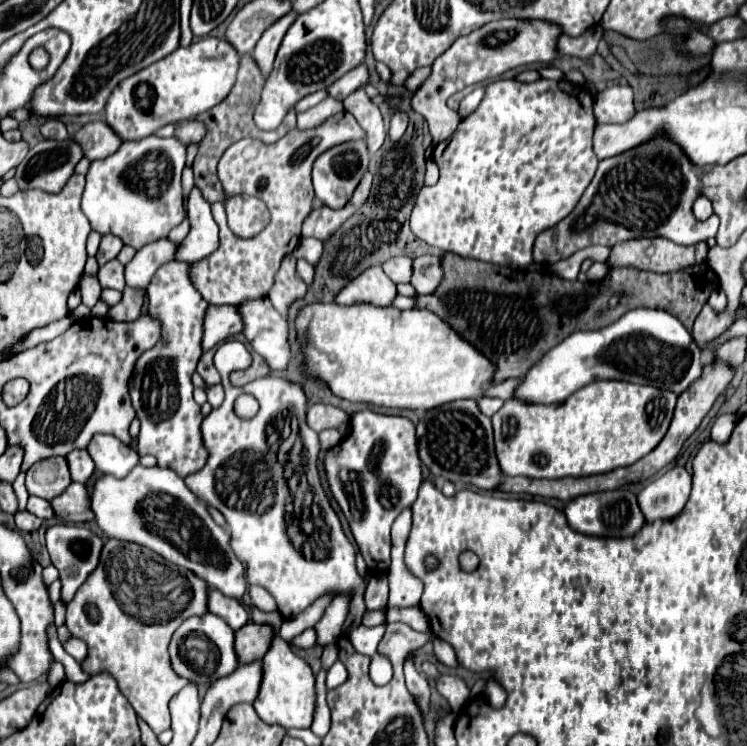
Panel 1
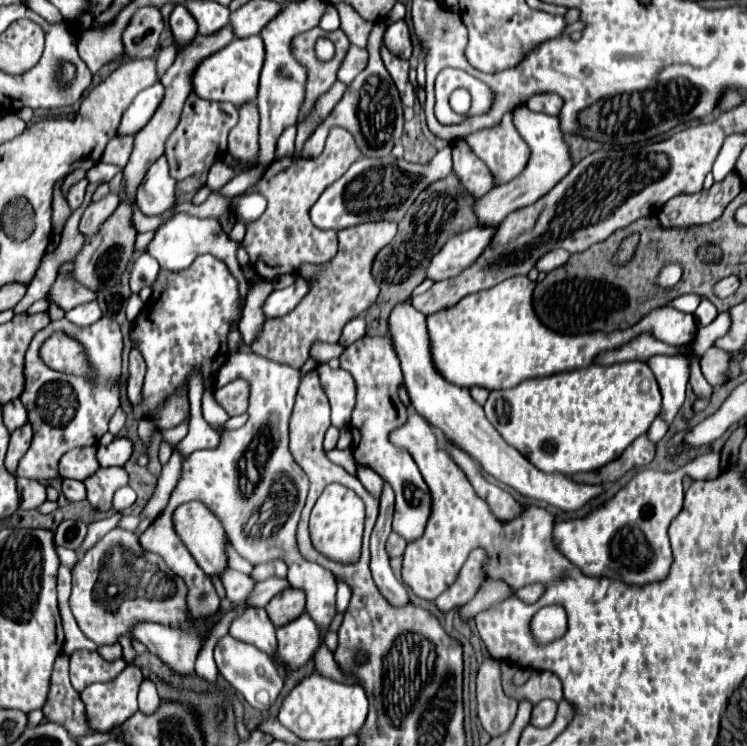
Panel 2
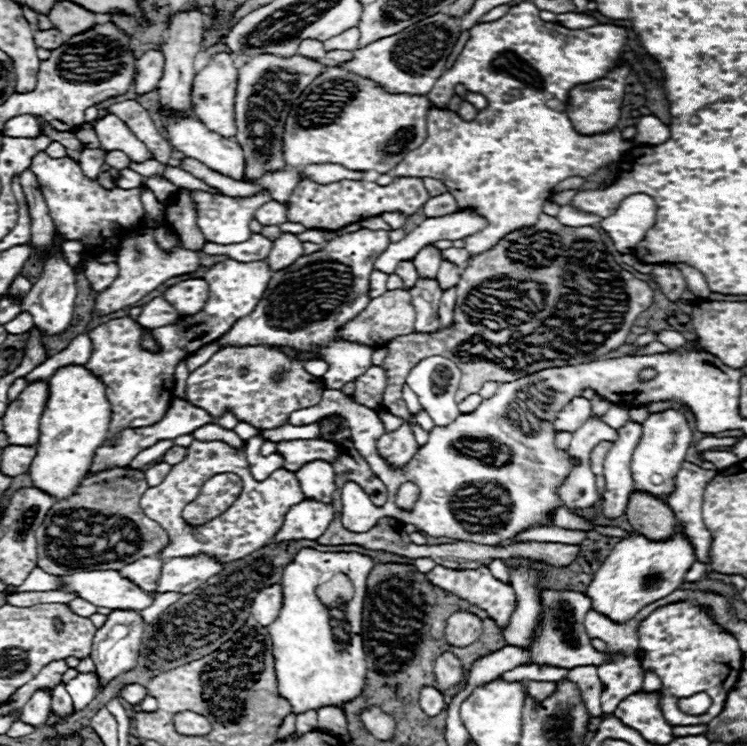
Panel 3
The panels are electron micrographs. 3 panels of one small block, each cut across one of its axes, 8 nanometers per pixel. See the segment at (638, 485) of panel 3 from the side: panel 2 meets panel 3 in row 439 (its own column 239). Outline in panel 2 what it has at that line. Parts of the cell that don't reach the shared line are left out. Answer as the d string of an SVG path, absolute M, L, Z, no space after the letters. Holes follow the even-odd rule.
M224 636L214 650L214 660L218 666L218 672L234 686L252 708L264 708L264 704L272 706L278 698L278 694L284 688L284 678L280 670L276 668L276 662L270 656L264 656L258 648L252 648L240 640L232 640L232 636Z

